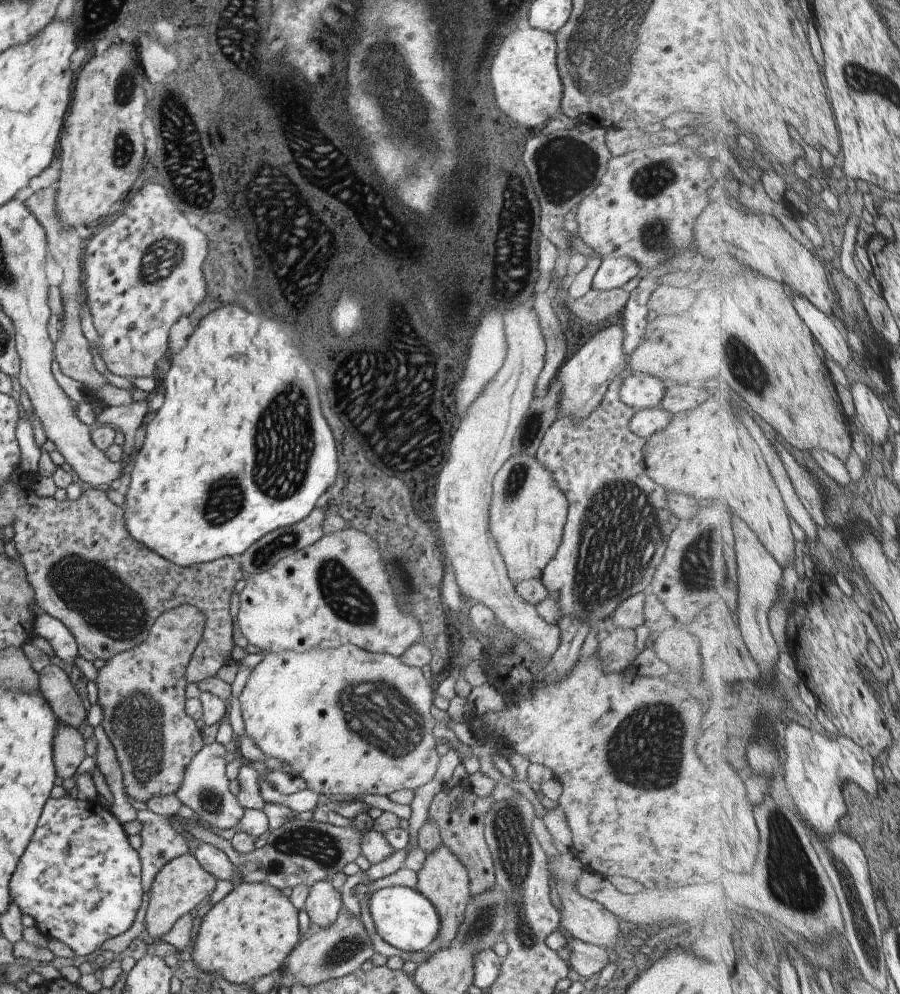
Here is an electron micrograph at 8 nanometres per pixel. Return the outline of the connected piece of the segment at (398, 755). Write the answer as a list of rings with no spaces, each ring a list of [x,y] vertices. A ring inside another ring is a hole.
[[[342,645],[332,650],[267,654],[252,669],[238,700],[245,734],[267,757],[288,762],[314,794],[384,796],[396,790],[415,791],[436,776],[441,756],[434,742],[436,722],[430,714],[432,685],[425,669],[409,667],[391,654]]]

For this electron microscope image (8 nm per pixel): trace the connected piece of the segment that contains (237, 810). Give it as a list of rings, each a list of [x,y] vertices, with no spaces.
[[[215,741],[212,744],[204,745],[198,754],[192,756],[190,764],[184,770],[184,780],[178,792],[174,792],[176,798],[182,804],[186,804],[200,815],[210,826],[218,830],[230,830],[236,826],[236,822],[242,820],[245,808],[238,802],[237,796],[230,792],[230,781],[226,776],[226,749],[224,745]]]

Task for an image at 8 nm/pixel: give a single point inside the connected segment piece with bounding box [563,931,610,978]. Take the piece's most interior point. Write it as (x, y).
(585, 959)

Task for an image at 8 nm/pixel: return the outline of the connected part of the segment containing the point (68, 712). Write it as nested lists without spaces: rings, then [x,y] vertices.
[[[50,663],[39,672],[39,688],[48,700],[55,717],[66,724],[80,729],[84,726],[87,711],[70,682],[70,677],[62,668]]]

